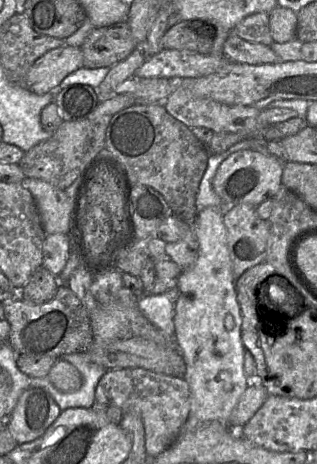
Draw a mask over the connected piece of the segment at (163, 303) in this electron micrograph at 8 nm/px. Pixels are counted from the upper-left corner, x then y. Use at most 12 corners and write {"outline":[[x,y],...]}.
{"outline":[[176,288],[146,293],[138,308],[157,328],[175,333]]}

